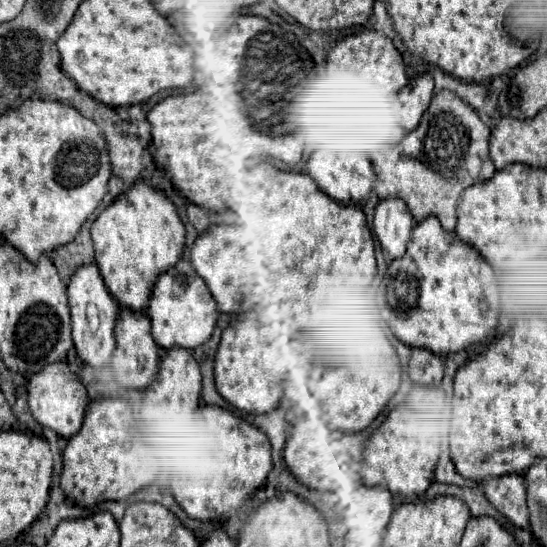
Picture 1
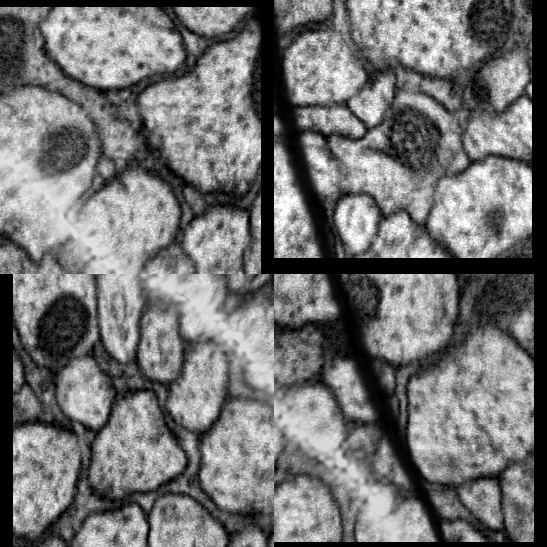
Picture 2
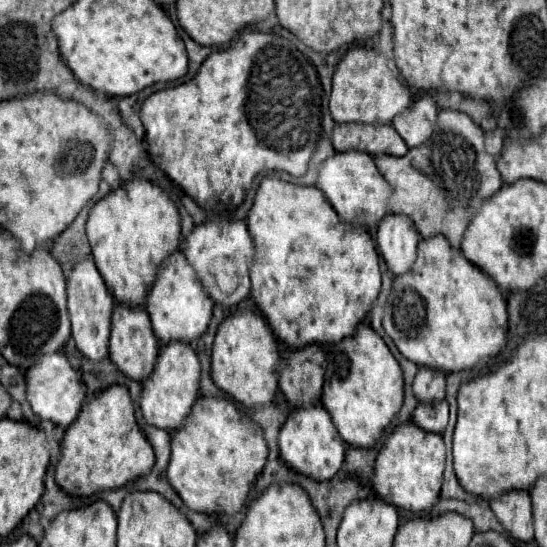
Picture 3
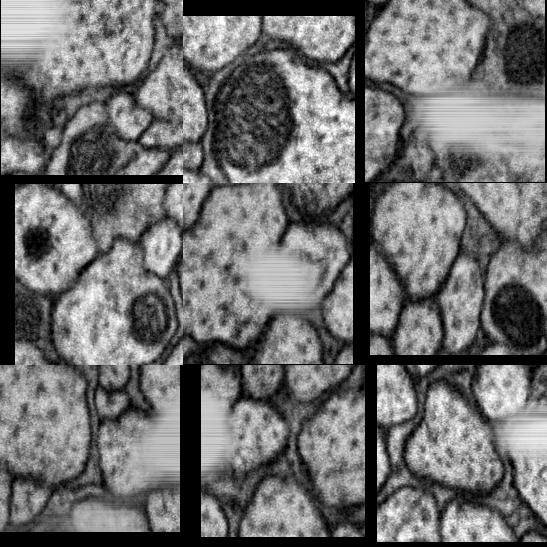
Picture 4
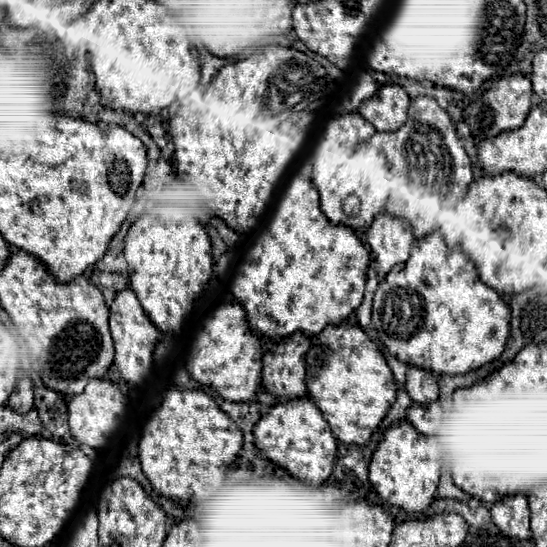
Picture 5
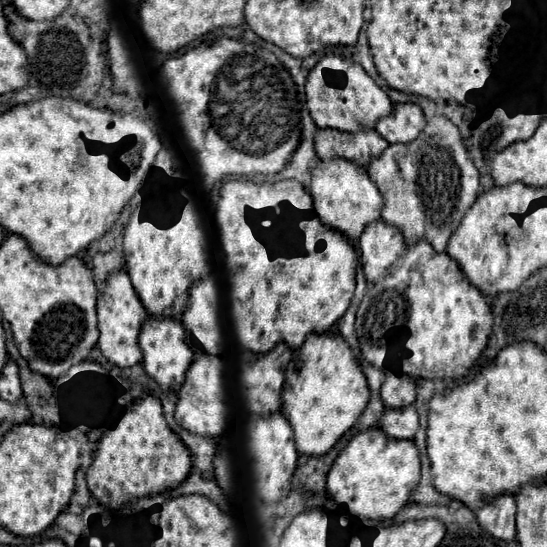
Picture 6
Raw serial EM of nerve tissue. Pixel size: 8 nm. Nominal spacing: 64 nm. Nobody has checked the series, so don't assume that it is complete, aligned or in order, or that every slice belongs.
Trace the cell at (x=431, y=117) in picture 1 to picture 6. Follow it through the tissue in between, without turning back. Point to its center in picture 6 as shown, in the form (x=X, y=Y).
(x=428, y=189)

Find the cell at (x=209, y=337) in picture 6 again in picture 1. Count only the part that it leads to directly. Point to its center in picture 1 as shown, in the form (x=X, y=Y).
(x=183, y=314)

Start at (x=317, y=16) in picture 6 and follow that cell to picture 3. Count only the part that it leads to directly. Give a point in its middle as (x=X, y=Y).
(x=344, y=2)

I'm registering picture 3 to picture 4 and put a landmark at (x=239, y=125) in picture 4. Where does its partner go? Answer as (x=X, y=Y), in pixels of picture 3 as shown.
(x=297, y=109)

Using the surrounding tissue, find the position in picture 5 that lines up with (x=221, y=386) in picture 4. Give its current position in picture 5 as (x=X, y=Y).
(x=328, y=387)

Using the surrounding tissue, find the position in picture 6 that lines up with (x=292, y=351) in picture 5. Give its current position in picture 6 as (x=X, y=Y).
(x=271, y=363)

